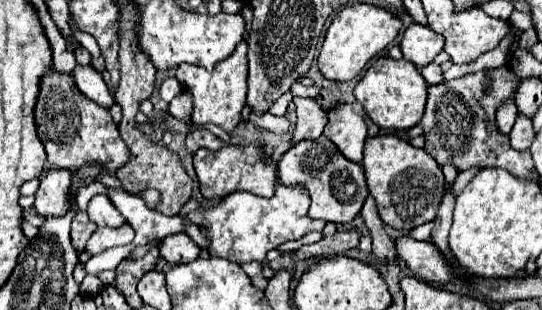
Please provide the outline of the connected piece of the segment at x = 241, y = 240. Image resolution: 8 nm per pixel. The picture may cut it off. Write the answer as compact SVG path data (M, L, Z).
M277 185L275 195L271 199L263 199L257 195L251 195L247 191L235 191L221 199L219 205L213 209L197 209L187 215L187 219L195 225L209 227L209 239L211 247L209 253L213 257L223 257L235 263L249 263L249 261L265 261L267 251L275 249L287 239L301 239L303 235L311 231L323 231L325 221L309 219L309 195L307 191L297 187L285 187Z

